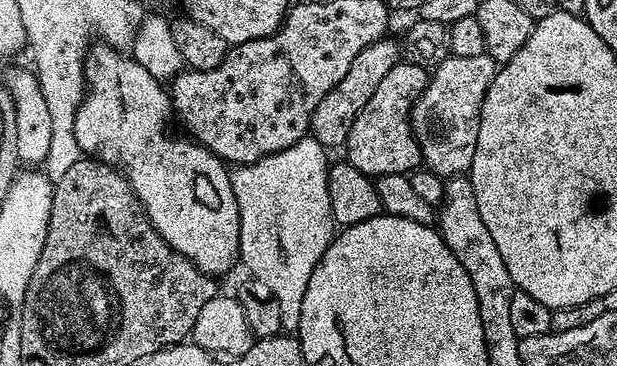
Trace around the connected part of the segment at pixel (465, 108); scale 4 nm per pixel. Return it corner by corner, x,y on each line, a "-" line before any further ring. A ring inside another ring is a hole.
486,52
468,56
451,54
433,68
425,88
414,102
411,125
419,139
422,160
429,170
443,179
461,176
470,170
484,95
497,70
498,62

